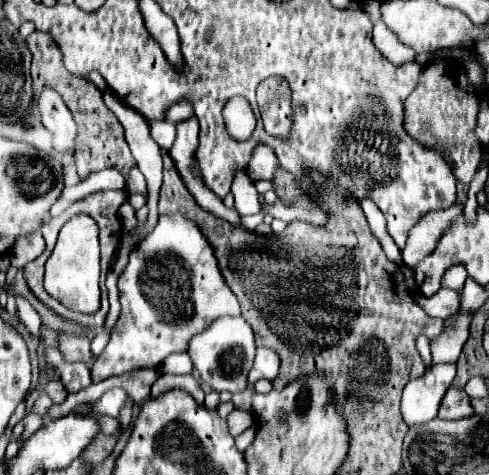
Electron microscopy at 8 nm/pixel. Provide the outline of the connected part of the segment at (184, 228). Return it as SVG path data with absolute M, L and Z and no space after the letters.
M181 213L159 215L157 227L137 245L137 249L131 251L129 265L119 277L119 293L121 293L121 315L113 327L107 347L93 363L93 383L135 369L155 369L171 353L187 351L191 337L205 331L217 317L239 315L239 301L227 287L221 271L217 269L213 247L209 245L197 223L183 217Z

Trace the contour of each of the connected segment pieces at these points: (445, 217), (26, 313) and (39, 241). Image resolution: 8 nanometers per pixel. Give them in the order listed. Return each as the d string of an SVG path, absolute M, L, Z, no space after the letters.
M453 205L445 211L427 213L421 221L411 229L407 247L403 251L403 263L409 269L415 269L421 259L431 255L441 239L441 235L451 227L451 223L461 215L461 205Z
M15 295L15 299L18 307L19 319L25 324L31 335L35 339L38 339L39 342L43 343L44 340L41 335L41 320L39 315L23 297Z
M39 231L27 235L27 237L19 237L13 245L13 253L11 253L11 265L17 269L23 269L29 261L33 261L45 250L45 241L41 237Z

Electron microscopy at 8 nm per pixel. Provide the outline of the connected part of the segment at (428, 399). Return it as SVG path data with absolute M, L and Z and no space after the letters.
M433 365L425 371L425 375L409 381L403 389L401 413L407 425L427 423L437 417L437 409L441 397L451 387L455 377L455 365Z

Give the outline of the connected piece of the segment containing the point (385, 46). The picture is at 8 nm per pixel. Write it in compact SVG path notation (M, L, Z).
M375 19L375 29L373 29L373 43L375 47L391 61L391 63L407 63L415 59L415 51L411 47L405 47L379 19Z

